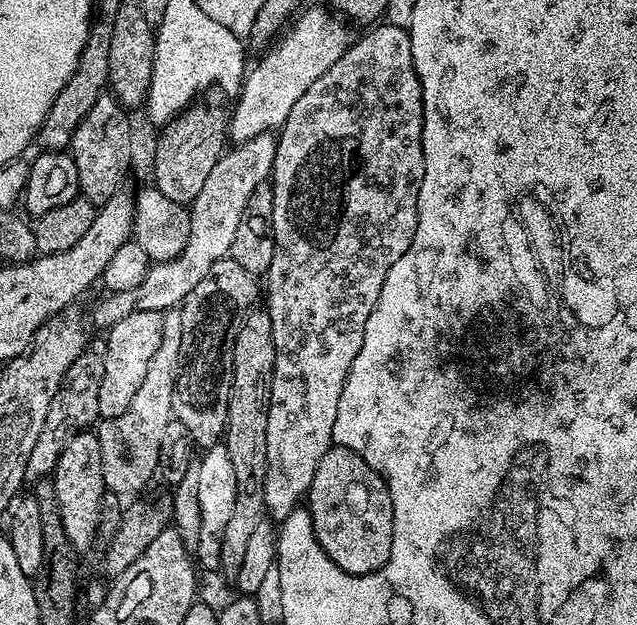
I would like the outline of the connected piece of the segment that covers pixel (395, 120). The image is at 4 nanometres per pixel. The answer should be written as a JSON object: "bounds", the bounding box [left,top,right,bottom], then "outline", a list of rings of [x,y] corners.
{"bounds":[266,22,424,521],"outline":[[[381,22],[373,26],[364,36],[357,38],[352,46],[294,101],[294,109],[290,109],[290,117],[286,117],[283,127],[279,128],[276,140],[276,156],[270,182],[274,209],[272,210],[272,236],[276,242],[276,256],[270,261],[270,269],[266,272],[268,279],[268,303],[266,310],[270,313],[270,325],[274,337],[274,373],[272,374],[272,396],[266,417],[266,505],[268,515],[273,520],[282,521],[288,514],[301,506],[314,481],[315,471],[319,462],[333,446],[334,417],[338,417],[338,401],[342,397],[342,389],[348,380],[350,369],[354,365],[354,357],[360,355],[362,341],[366,333],[366,321],[370,321],[370,313],[374,313],[374,305],[378,305],[378,293],[382,293],[382,281],[386,281],[386,273],[410,249],[410,241],[414,241],[414,229],[418,225],[418,193],[424,176],[424,146],[422,145],[422,125],[424,124],[424,102],[422,89],[418,81],[418,73],[414,69],[414,57],[410,49],[410,37],[403,26],[395,27],[392,23]]]}

